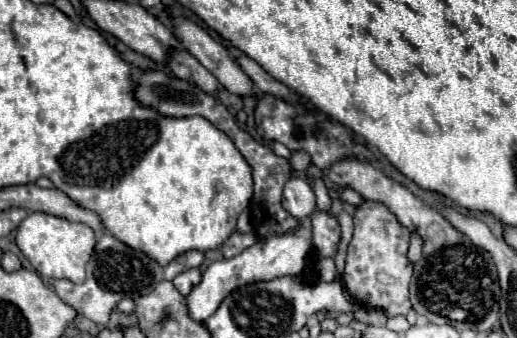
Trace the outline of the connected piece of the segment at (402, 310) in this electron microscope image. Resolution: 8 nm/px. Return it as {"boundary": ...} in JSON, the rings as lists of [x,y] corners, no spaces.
{"boundary":[[[365,201],[353,215],[355,231],[345,257],[343,283],[351,297],[371,309],[381,309],[387,317],[407,315],[409,303],[409,281],[413,275],[413,265],[407,261],[409,231],[399,225],[399,221],[375,201]]]}

